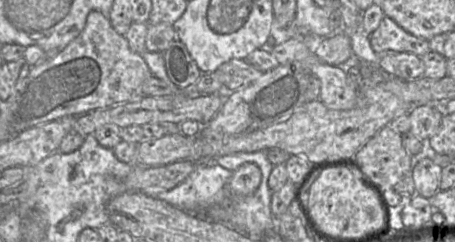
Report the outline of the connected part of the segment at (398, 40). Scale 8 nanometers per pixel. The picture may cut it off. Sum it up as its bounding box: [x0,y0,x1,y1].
[369,16,430,57]

